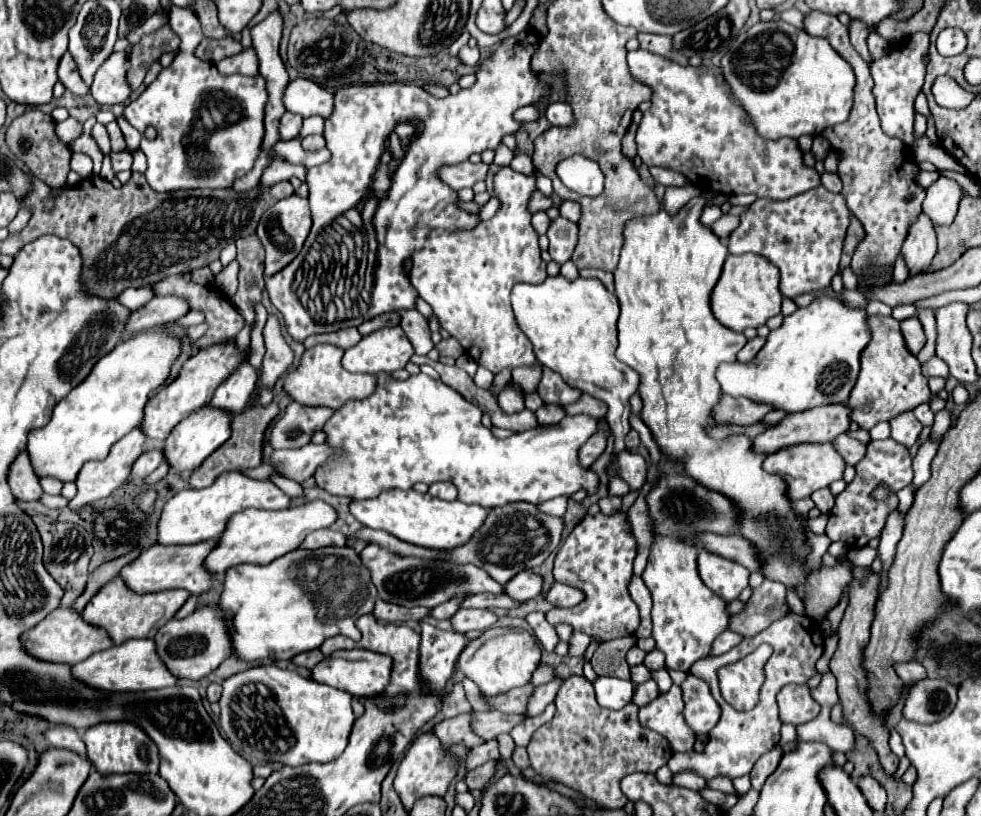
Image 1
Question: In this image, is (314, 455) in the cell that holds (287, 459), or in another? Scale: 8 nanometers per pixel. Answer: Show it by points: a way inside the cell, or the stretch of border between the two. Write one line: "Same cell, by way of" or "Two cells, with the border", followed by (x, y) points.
Same cell, by way of (300, 457)

